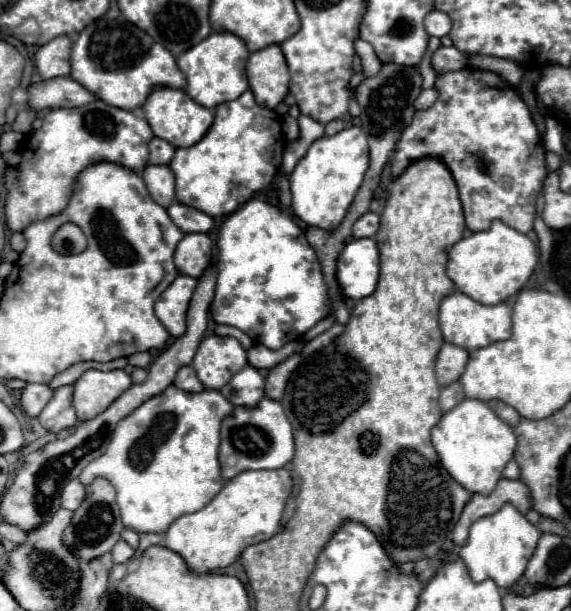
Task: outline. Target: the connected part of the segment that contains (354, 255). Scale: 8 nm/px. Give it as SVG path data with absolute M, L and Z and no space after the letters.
M360 238L348 242L340 252L336 278L348 298L360 300L372 294L372 290L376 288L378 270L380 260L376 240Z

